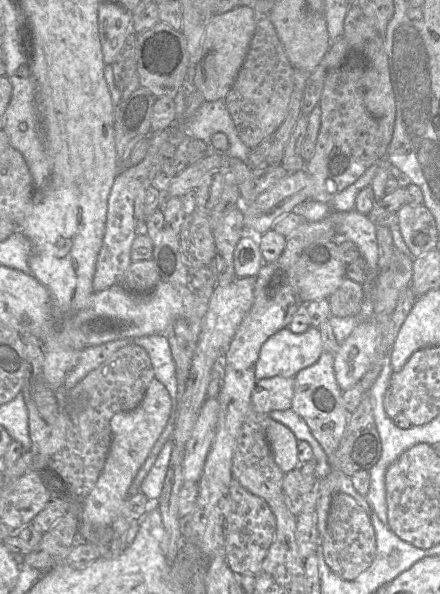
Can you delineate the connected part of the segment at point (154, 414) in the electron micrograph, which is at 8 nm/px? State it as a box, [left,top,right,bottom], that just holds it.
[80,379,172,526]

